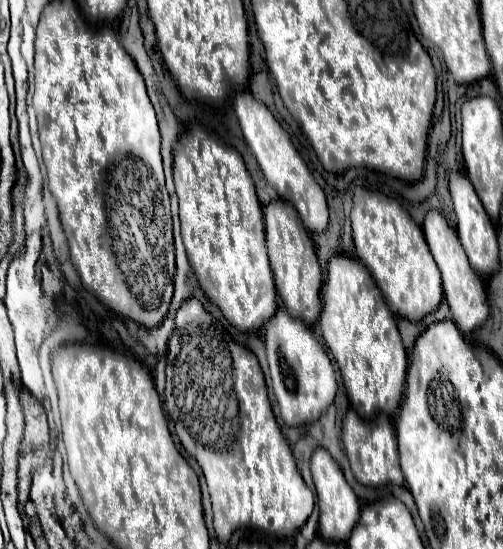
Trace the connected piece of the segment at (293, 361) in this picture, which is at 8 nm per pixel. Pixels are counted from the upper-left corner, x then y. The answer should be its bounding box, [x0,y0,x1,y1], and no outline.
[266,306,336,426]

